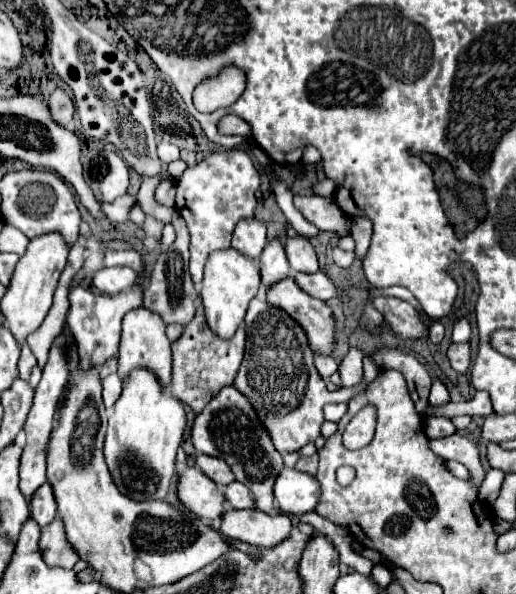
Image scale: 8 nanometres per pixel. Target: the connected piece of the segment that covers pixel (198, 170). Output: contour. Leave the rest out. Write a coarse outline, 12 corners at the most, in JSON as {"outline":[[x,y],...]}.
{"outline":[[237,148],[177,180],[195,284],[255,214],[259,172]]}

